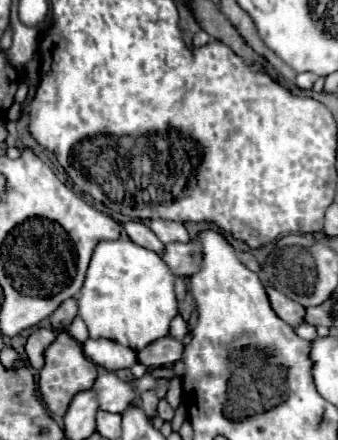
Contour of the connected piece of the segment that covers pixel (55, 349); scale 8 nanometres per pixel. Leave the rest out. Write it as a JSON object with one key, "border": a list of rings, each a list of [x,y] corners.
{"border":[[[60,332],[52,342],[52,346],[46,350],[46,364],[40,370],[40,380],[38,380],[40,396],[52,414],[64,416],[72,398],[78,392],[90,390],[96,376],[98,376],[96,364],[82,352],[82,346],[68,332]]]}

